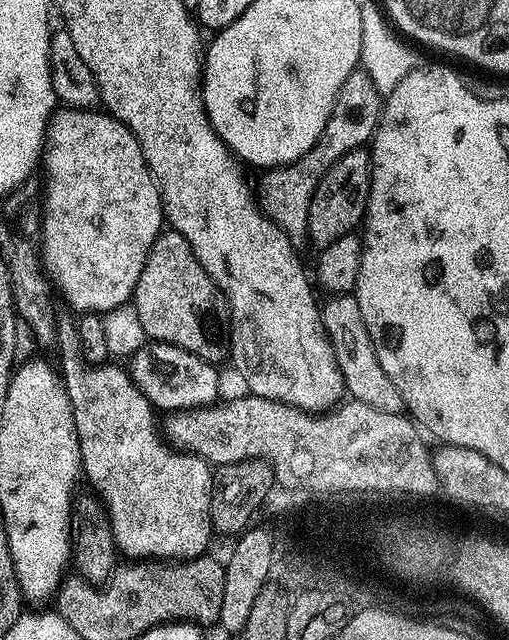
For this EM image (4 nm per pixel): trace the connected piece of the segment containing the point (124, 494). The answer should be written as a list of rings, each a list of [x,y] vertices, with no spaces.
[[[65,317],[59,318],[58,321],[58,333],[59,333],[59,341],[61,343],[61,356],[60,356],[60,364],[62,363],[62,367],[60,366],[60,376],[63,382],[66,384],[66,392],[68,393],[68,401],[72,405],[72,417],[74,418],[74,424],[76,425],[76,437],[80,441],[80,453],[82,454],[82,470],[84,472],[84,479],[91,483],[93,494],[97,495],[99,499],[102,500],[105,509],[106,516],[110,518],[110,524],[112,525],[112,533],[114,534],[114,544],[118,546],[119,552],[123,556],[127,555],[127,560],[130,561],[185,561],[188,559],[197,559],[199,555],[207,554],[208,548],[206,547],[210,543],[210,535],[212,536],[212,528],[210,525],[210,490],[212,489],[212,481],[214,480],[212,474],[211,464],[207,463],[206,460],[201,459],[198,455],[191,455],[189,453],[183,453],[180,451],[174,450],[173,447],[170,446],[169,443],[165,442],[163,436],[160,434],[159,428],[156,426],[156,419],[154,423],[154,415],[156,416],[155,408],[150,406],[148,400],[144,397],[144,393],[140,393],[140,389],[137,385],[135,385],[130,380],[130,372],[129,370],[123,369],[122,371],[118,367],[110,367],[111,365],[91,365],[86,363],[82,359],[82,348],[80,346],[80,340],[78,337],[78,328],[75,326],[73,322],[69,323]]]

